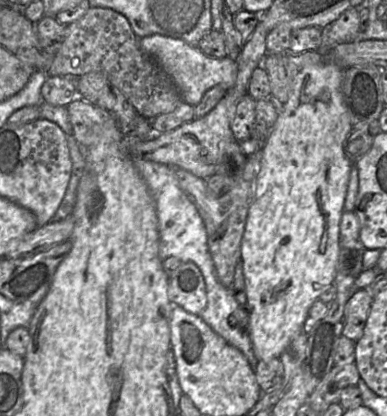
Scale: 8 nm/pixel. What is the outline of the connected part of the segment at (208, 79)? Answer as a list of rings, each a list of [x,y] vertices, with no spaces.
[[[159,34],[142,37],[139,42],[142,50],[152,56],[171,78],[184,103],[195,107],[210,88],[220,85],[228,90],[235,84],[238,72],[237,61],[228,56],[224,58],[210,57],[197,46],[191,46],[181,39]]]

